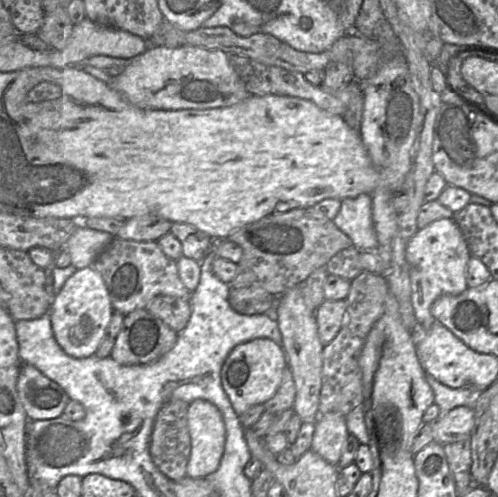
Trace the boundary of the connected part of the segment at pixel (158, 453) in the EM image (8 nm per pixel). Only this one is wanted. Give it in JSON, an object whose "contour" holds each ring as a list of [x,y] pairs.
{"contour":[[[173,399],[158,411],[151,433],[150,455],[169,480],[186,476],[191,450],[187,420],[188,403]]]}

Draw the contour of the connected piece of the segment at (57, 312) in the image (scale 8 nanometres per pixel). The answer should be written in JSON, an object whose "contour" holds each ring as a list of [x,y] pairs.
{"contour":[[[92,265],[76,270],[56,294],[50,308],[55,340],[71,357],[86,358],[94,355],[110,323],[113,310],[106,284]]]}

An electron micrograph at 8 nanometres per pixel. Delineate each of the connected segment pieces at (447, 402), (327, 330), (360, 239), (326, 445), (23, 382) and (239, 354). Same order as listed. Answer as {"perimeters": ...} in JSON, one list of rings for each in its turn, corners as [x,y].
{"perimeters":[[[[426,373],[426,381],[433,390],[434,403],[440,407],[441,414],[458,406],[473,406],[480,393],[475,388],[451,388],[428,373]]],[[[327,300],[316,310],[318,333],[323,345],[338,334],[346,317],[346,300]]],[[[360,194],[355,198],[342,200],[340,211],[333,221],[359,250],[377,249],[371,195]]],[[[338,412],[319,415],[315,421],[311,449],[330,464],[337,466],[349,432],[346,418]]],[[[27,363],[20,367],[16,388],[30,421],[61,416],[69,401],[61,386]]],[[[257,338],[232,349],[221,369],[221,384],[238,417],[251,406],[263,405],[273,397],[287,366],[287,357],[282,345],[271,339]]]]}

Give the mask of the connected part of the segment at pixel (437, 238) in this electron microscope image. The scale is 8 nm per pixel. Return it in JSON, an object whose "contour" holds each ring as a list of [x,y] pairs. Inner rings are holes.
{"contour":[[[452,218],[435,220],[418,229],[406,247],[406,261],[411,282],[411,301],[420,326],[426,333],[437,323],[431,313],[432,304],[443,295],[457,296],[467,290],[466,269],[471,257],[466,240]]]}

